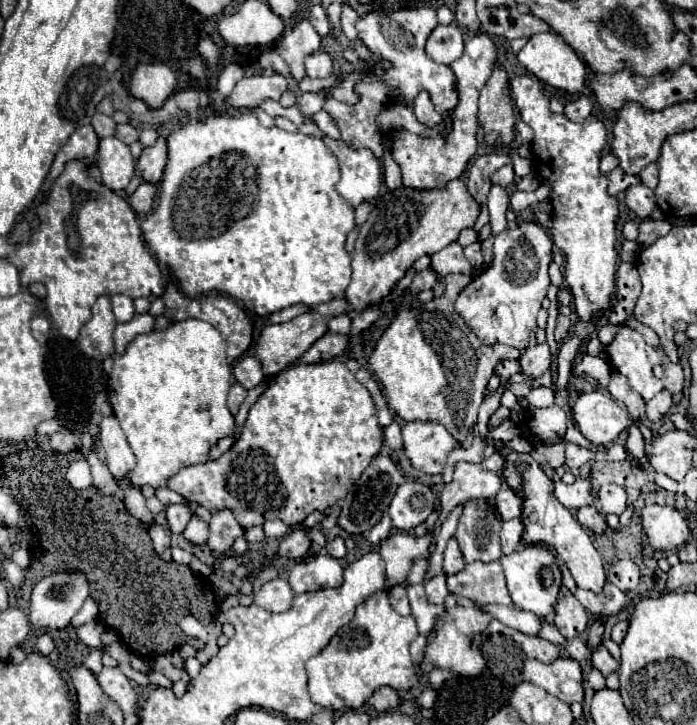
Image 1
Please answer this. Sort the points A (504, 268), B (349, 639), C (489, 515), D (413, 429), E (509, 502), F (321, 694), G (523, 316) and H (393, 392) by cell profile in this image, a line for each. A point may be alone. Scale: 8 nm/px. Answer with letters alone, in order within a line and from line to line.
A G
B F
C
D
E
H

